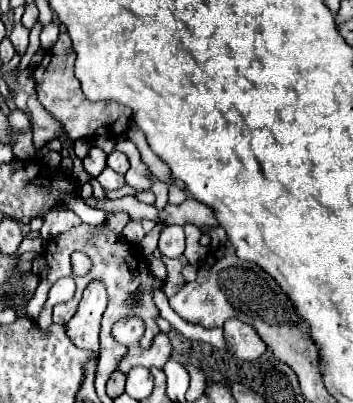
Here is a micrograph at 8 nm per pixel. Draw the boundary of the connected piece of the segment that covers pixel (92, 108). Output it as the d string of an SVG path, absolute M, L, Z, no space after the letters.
M66 31L60 33L56 45L46 51L43 61L37 66L33 78L38 91L38 101L44 105L48 113L52 113L68 133L68 137L84 139L84 137L96 137L104 135L106 129L112 129L112 125L120 117L120 105L114 101L88 101L80 89L78 79L74 77L74 59L76 53L72 49L72 41Z

